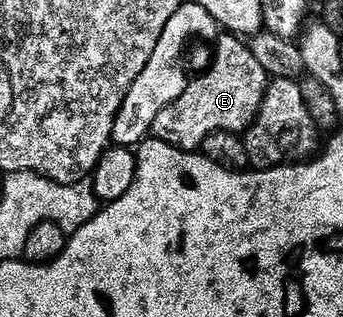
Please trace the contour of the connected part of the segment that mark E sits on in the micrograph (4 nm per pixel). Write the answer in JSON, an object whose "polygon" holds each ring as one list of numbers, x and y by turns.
{"polygon":[[219,34,214,47,214,60,199,79,191,78,184,93,163,109,152,121,150,135,181,151,197,152,204,137,217,131,245,132,254,122,264,99,268,77,252,57,249,46,239,36]]}

